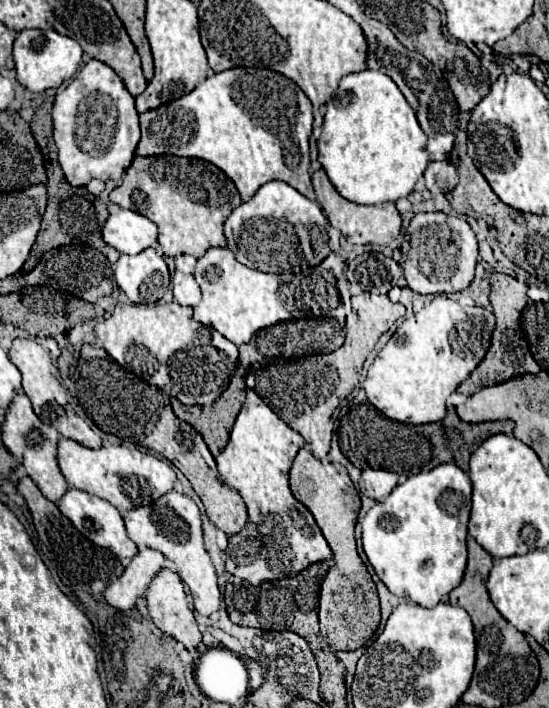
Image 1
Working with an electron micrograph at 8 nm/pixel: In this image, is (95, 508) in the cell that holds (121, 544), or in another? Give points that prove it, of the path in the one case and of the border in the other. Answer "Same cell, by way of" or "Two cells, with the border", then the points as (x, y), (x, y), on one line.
Same cell, by way of (109, 533)

